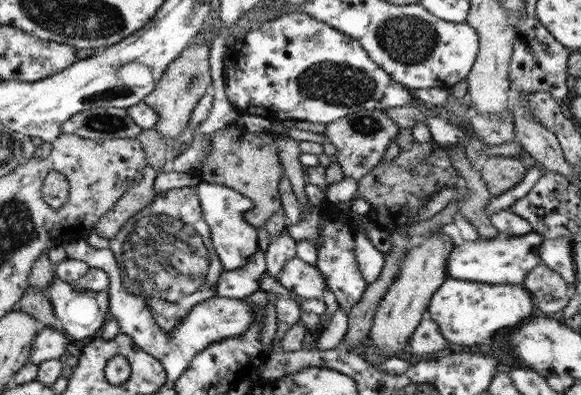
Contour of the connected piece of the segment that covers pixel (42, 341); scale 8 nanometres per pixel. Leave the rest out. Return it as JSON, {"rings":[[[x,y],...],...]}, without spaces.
{"rings":[[[48,327],[40,328],[32,344],[32,363],[39,365],[49,359],[65,359],[65,347],[71,342],[64,332]]]}

